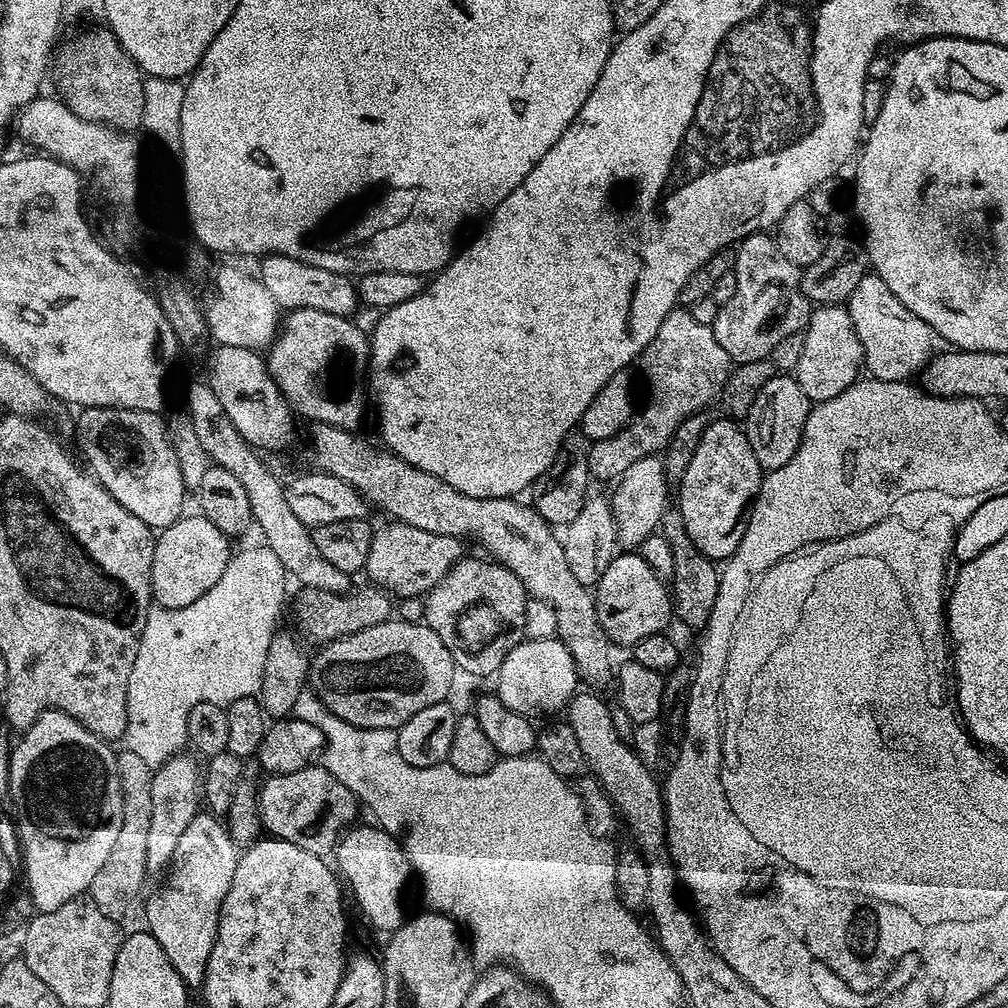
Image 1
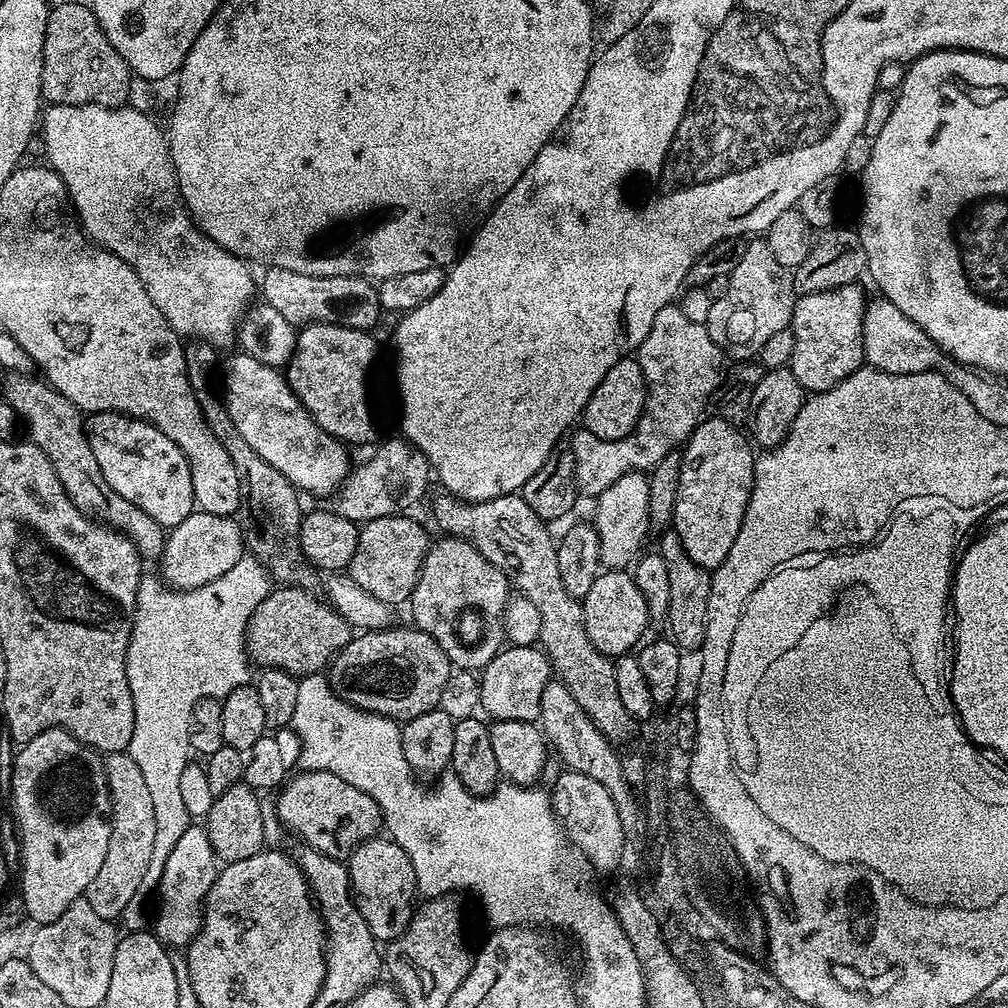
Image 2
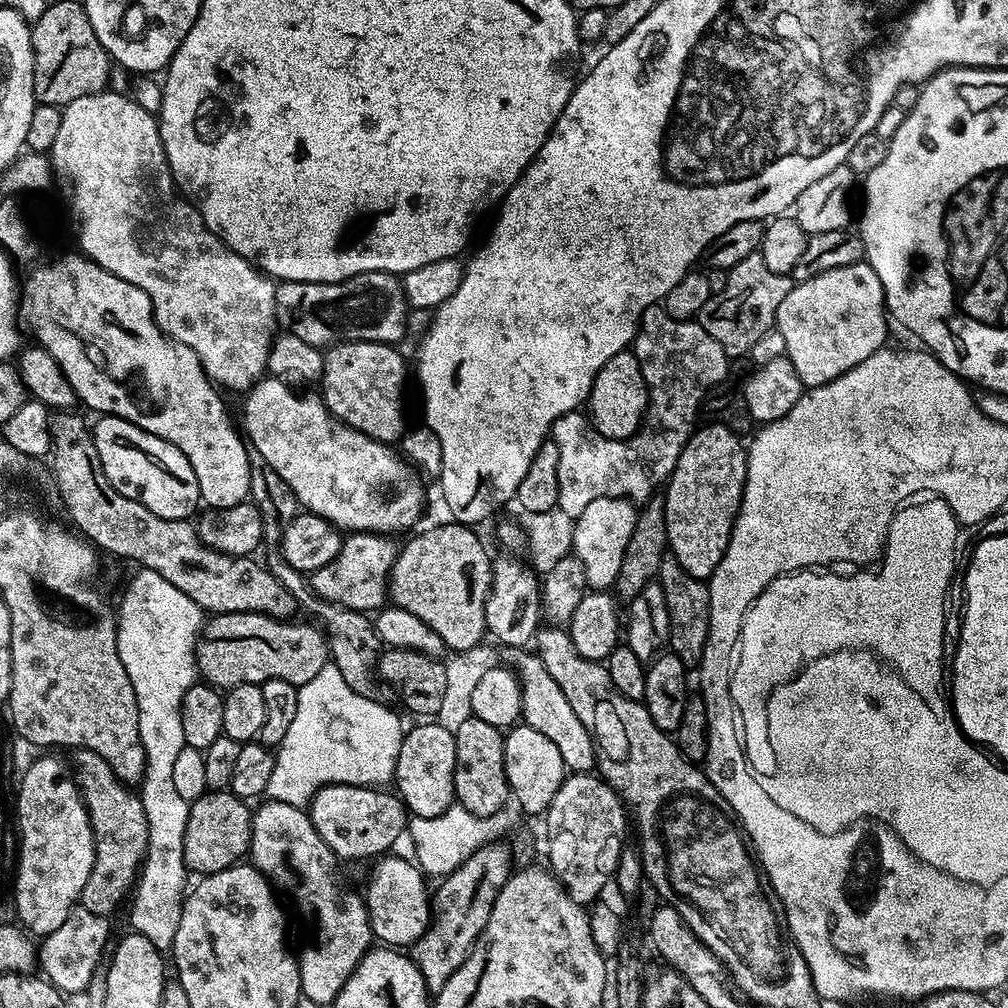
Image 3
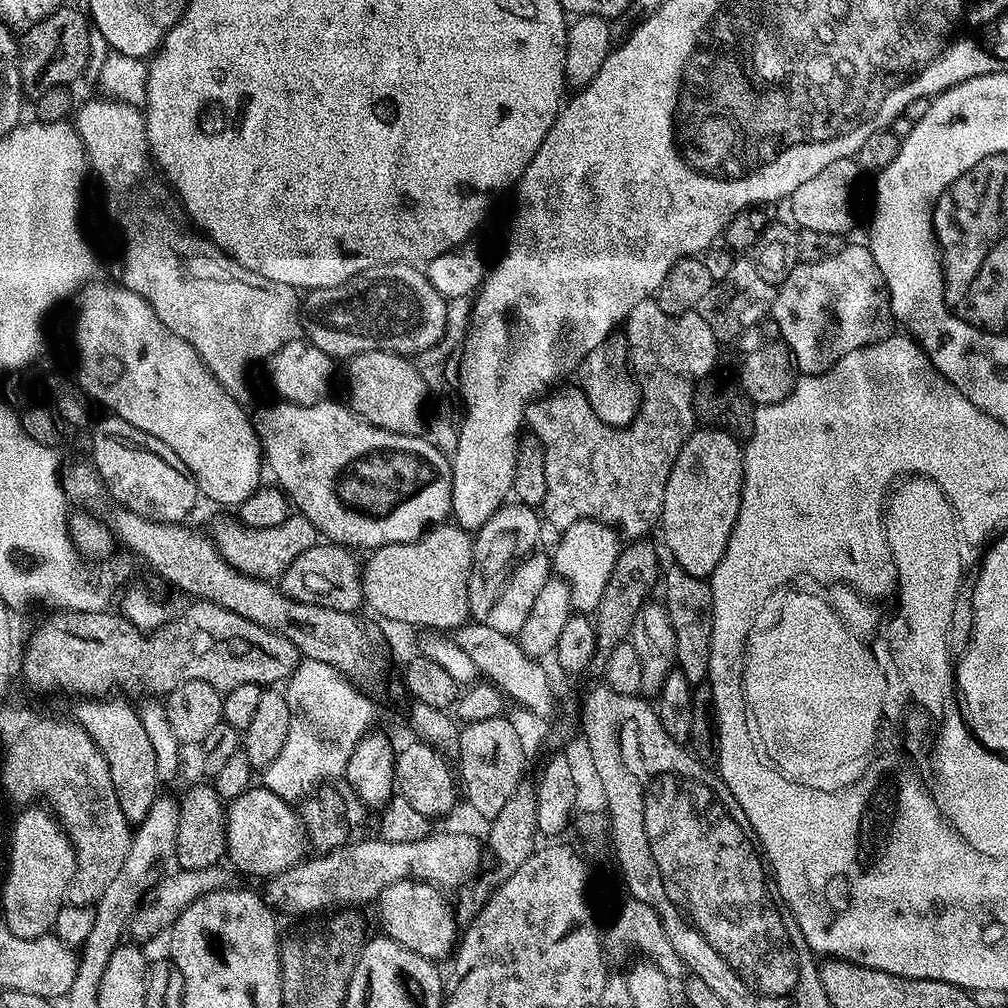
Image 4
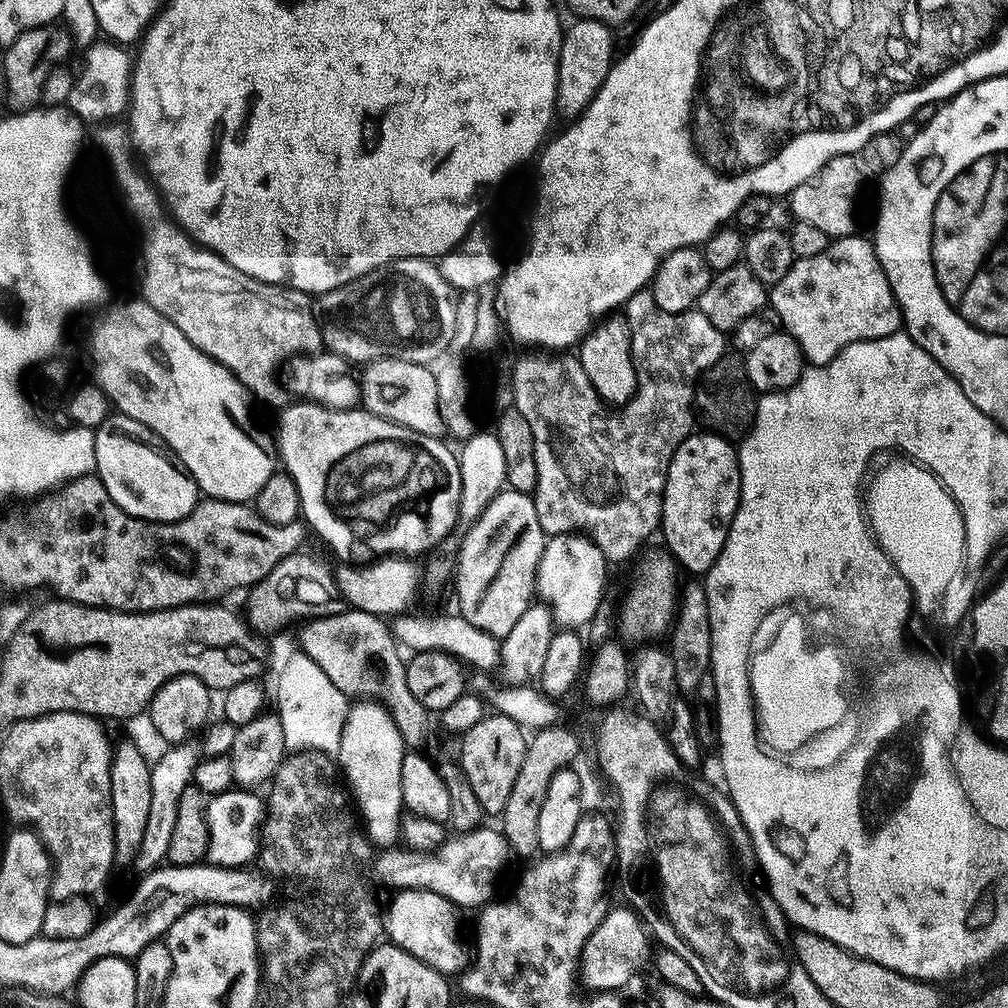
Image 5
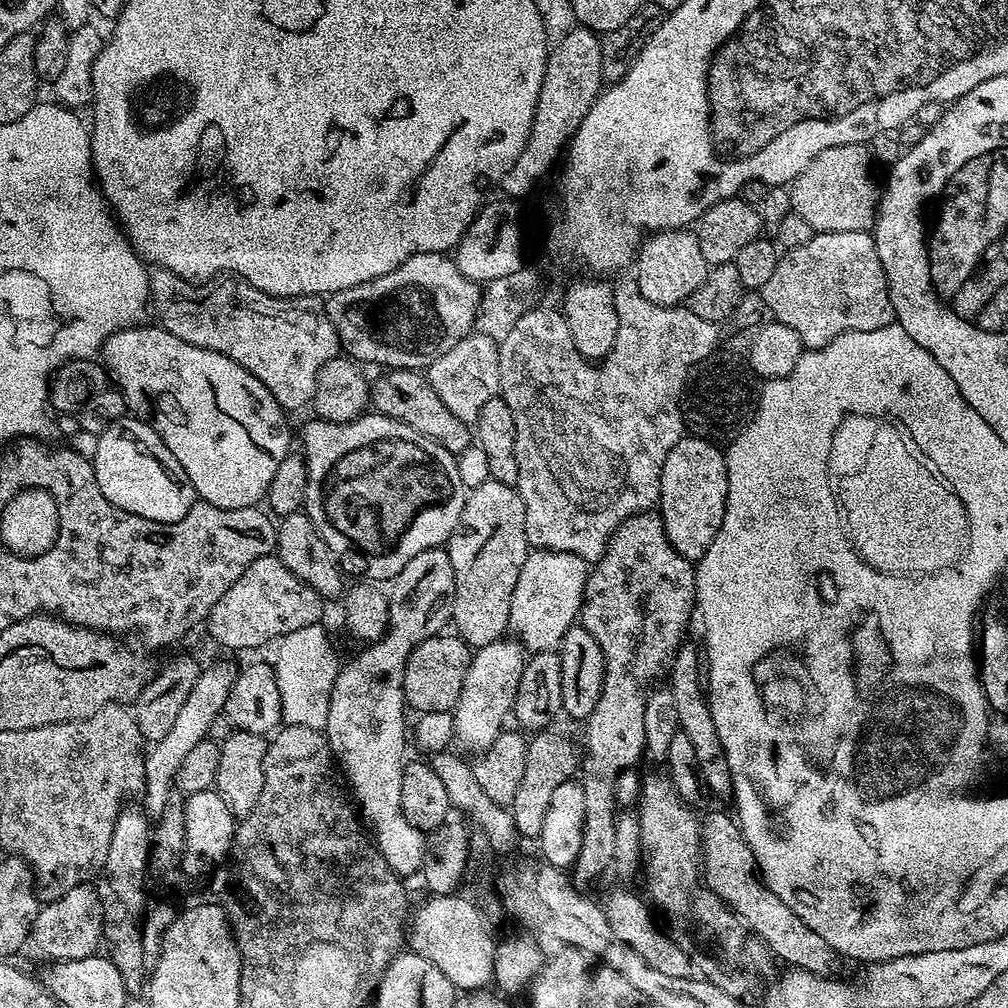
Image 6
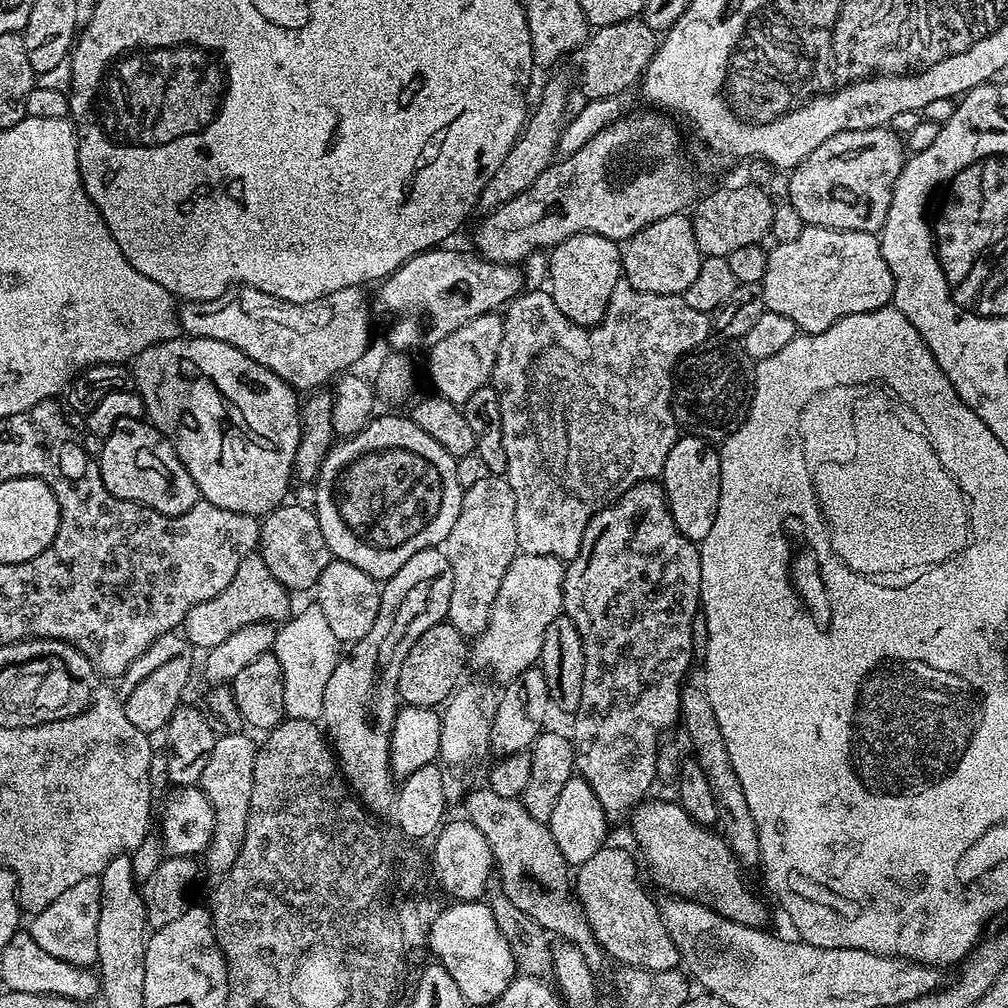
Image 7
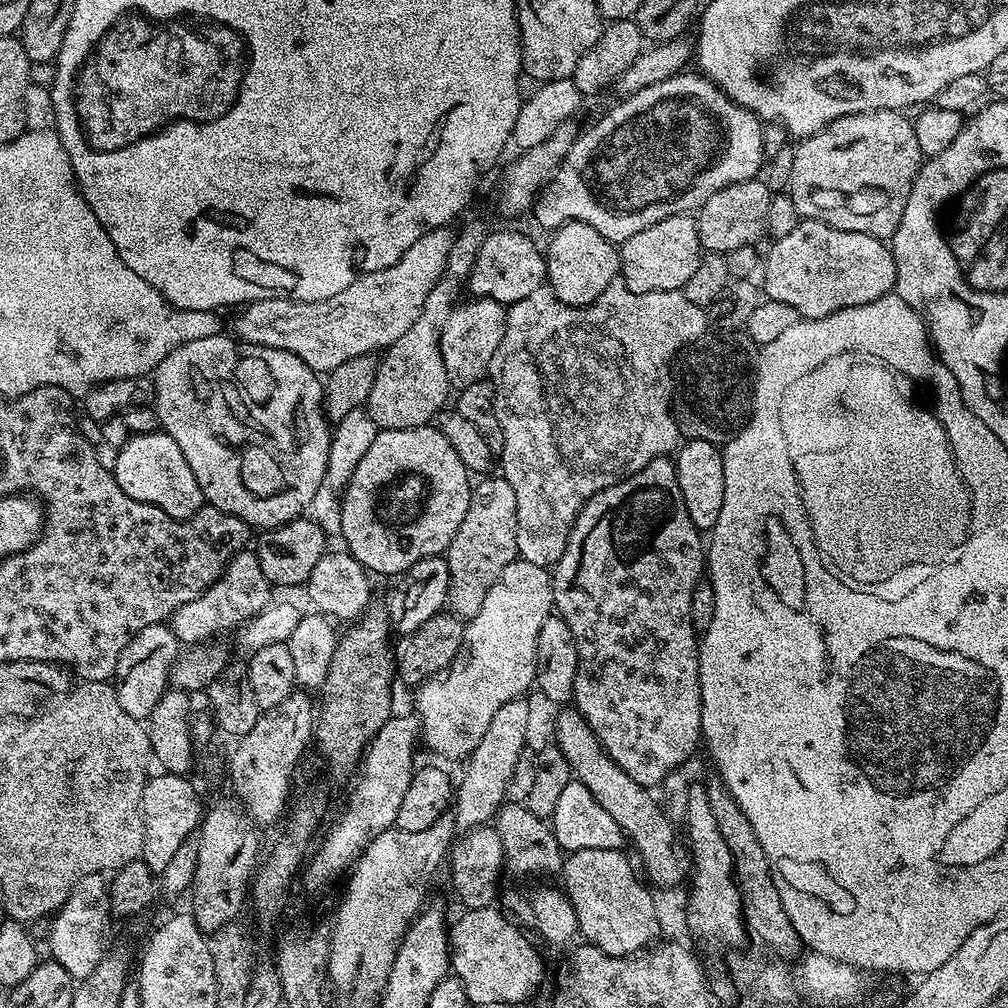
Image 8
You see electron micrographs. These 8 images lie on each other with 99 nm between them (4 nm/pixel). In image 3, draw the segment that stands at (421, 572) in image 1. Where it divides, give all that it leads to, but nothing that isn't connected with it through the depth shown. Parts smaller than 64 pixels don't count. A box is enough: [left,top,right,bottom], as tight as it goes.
[310,532,398,613]

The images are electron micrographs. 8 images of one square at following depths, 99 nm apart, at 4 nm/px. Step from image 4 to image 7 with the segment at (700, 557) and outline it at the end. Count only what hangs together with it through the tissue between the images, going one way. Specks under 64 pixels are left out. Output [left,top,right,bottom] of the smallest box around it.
[662,434,719,542]

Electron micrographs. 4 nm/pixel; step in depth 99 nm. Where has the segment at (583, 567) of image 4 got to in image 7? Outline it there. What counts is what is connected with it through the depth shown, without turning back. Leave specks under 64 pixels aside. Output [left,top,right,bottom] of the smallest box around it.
[471,552,565,682]

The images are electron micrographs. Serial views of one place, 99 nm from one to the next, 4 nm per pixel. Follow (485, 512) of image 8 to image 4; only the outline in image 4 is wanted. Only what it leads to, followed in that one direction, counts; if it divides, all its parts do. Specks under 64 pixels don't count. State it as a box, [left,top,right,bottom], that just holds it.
[468,507,550,637]

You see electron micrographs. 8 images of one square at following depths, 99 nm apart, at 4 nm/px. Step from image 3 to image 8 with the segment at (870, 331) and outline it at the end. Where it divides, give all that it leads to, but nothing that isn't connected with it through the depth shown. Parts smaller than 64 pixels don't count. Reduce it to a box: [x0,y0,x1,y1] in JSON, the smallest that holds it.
[763,219,896,320]

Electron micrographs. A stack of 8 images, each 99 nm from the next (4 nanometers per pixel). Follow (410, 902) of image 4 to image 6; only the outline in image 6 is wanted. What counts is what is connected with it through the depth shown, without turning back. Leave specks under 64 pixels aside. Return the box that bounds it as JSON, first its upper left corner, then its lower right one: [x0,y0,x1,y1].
[406,894,497,990]

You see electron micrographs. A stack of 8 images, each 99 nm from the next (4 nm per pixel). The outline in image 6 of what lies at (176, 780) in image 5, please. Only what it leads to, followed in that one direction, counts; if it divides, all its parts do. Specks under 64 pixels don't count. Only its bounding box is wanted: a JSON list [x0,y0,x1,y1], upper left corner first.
[142,662,238,818]

